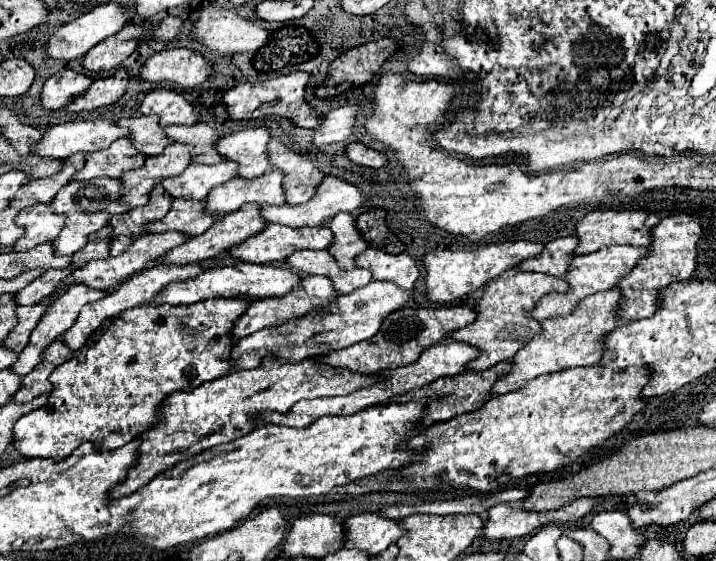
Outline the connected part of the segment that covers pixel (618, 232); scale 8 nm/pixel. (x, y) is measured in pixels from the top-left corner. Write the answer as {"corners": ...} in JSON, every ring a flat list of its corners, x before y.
{"corners":[[598,210,586,214,576,226,580,238,576,254,590,254,612,244,650,246,652,228,646,228,648,216,648,210]]}

